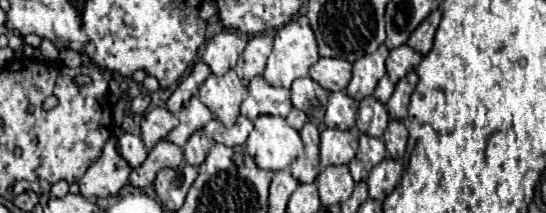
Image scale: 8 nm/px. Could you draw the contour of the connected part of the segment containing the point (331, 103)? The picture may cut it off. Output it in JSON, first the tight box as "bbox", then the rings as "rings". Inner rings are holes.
{"bbox":[324,91,358,129],"rings":[[[334,91],[328,97],[324,123],[336,129],[350,129],[356,125],[358,101],[354,101],[346,91]]]}

